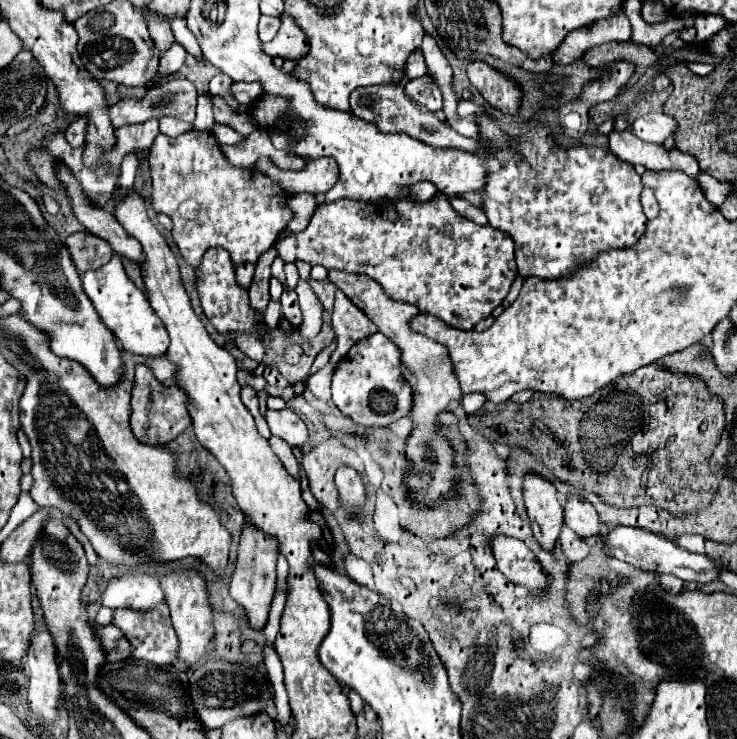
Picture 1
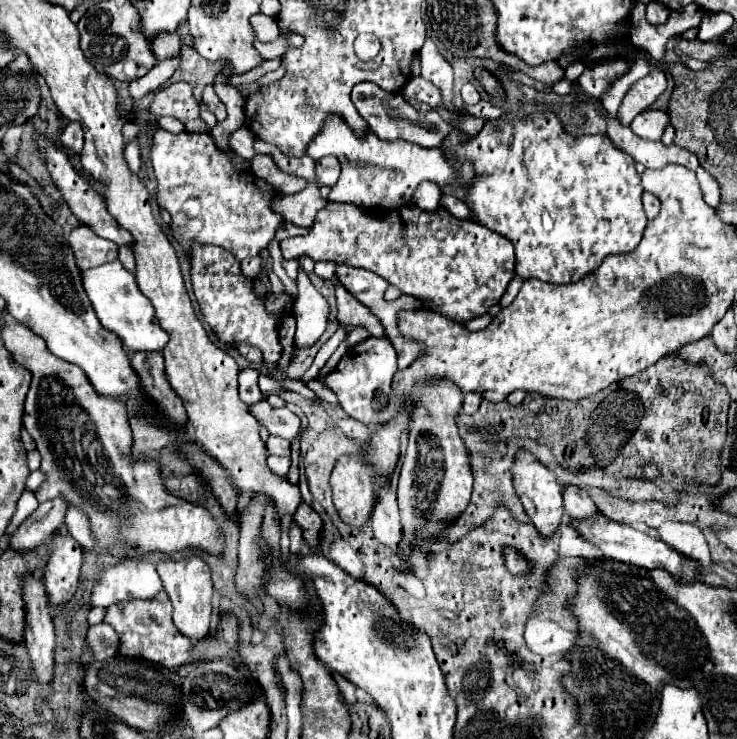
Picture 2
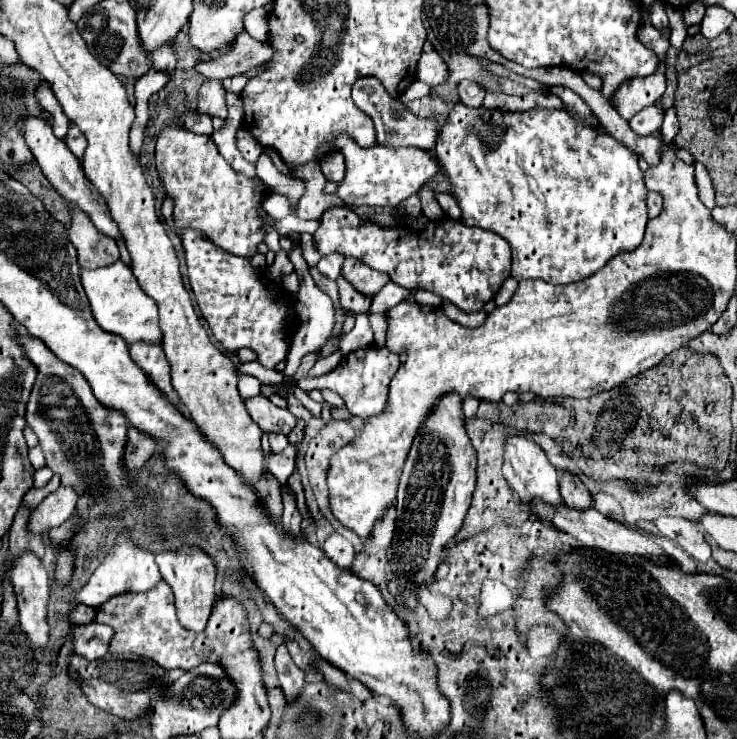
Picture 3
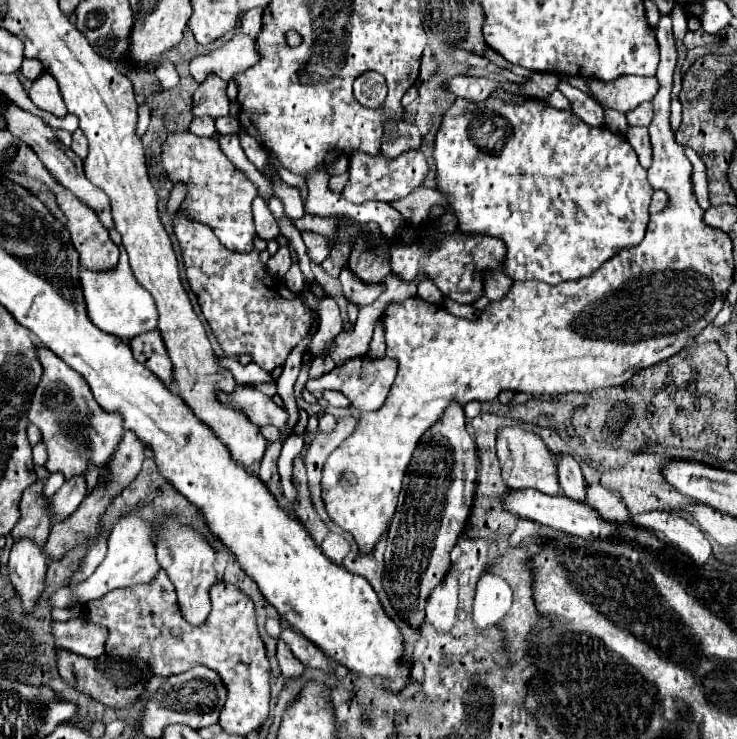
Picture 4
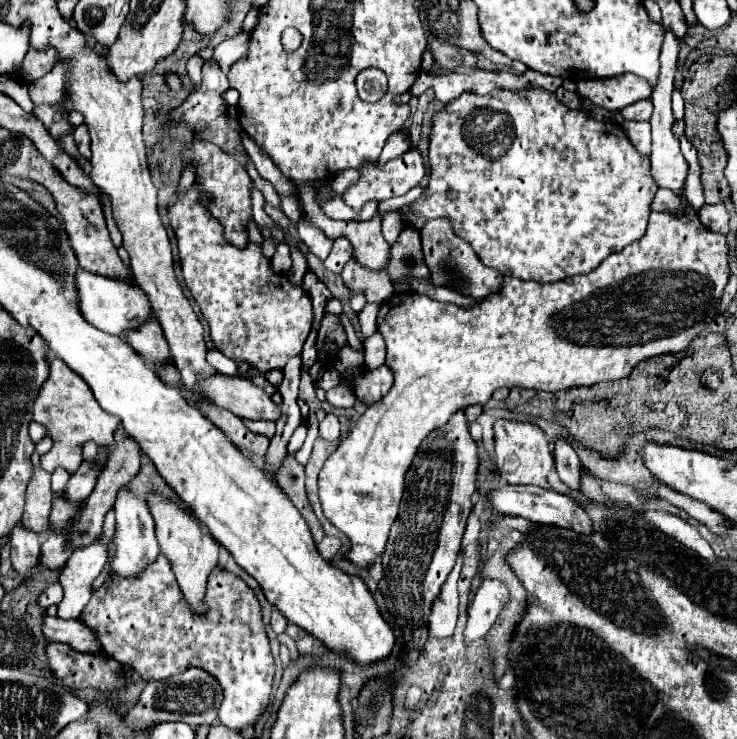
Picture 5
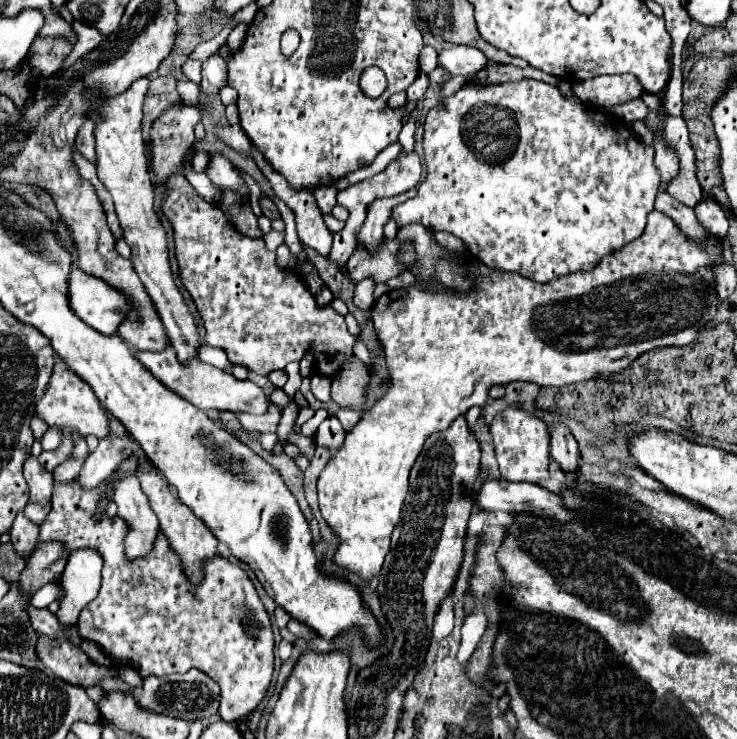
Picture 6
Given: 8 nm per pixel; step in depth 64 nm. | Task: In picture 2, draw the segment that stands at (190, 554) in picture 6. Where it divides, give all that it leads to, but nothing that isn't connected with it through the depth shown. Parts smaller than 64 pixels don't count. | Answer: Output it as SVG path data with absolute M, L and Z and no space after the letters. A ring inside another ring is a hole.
M192 556L188 560L180 562L160 562L158 564L158 574L162 580L164 590L170 596L170 602L174 606L174 626L184 634L186 638L192 640L192 644L204 640L210 632L212 626L212 580L210 580L210 568L204 564L202 558Z

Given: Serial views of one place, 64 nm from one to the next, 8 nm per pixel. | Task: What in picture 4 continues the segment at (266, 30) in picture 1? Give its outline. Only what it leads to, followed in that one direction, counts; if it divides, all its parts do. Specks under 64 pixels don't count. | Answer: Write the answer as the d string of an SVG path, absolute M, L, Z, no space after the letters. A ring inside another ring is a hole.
M252 8L248 10L242 20L240 20L240 28L242 32L246 32L248 36L252 38L258 38L260 30L262 30L262 16L264 16L264 10L262 8Z

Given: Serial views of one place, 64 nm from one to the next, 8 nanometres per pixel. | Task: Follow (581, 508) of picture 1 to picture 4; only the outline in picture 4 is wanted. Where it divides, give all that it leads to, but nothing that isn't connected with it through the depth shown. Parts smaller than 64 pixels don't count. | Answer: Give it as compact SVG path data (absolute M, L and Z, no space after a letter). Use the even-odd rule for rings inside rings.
M562 456L558 464L558 480L560 488L564 490L564 496L576 502L586 500L586 482L580 472L580 464L572 460L570 456Z

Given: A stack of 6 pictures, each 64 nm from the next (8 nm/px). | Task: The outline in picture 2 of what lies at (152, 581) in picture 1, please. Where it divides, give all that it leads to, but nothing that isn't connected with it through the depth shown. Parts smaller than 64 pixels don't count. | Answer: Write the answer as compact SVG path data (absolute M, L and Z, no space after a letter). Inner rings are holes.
M122 560L120 564L112 566L112 578L102 578L102 574L100 574L100 582L94 586L90 602L92 602L92 606L108 608L108 606L112 606L116 602L126 602L126 600L134 600L134 598L140 598L140 600L156 598L160 590L162 590L162 582L158 578L156 568L150 562Z

